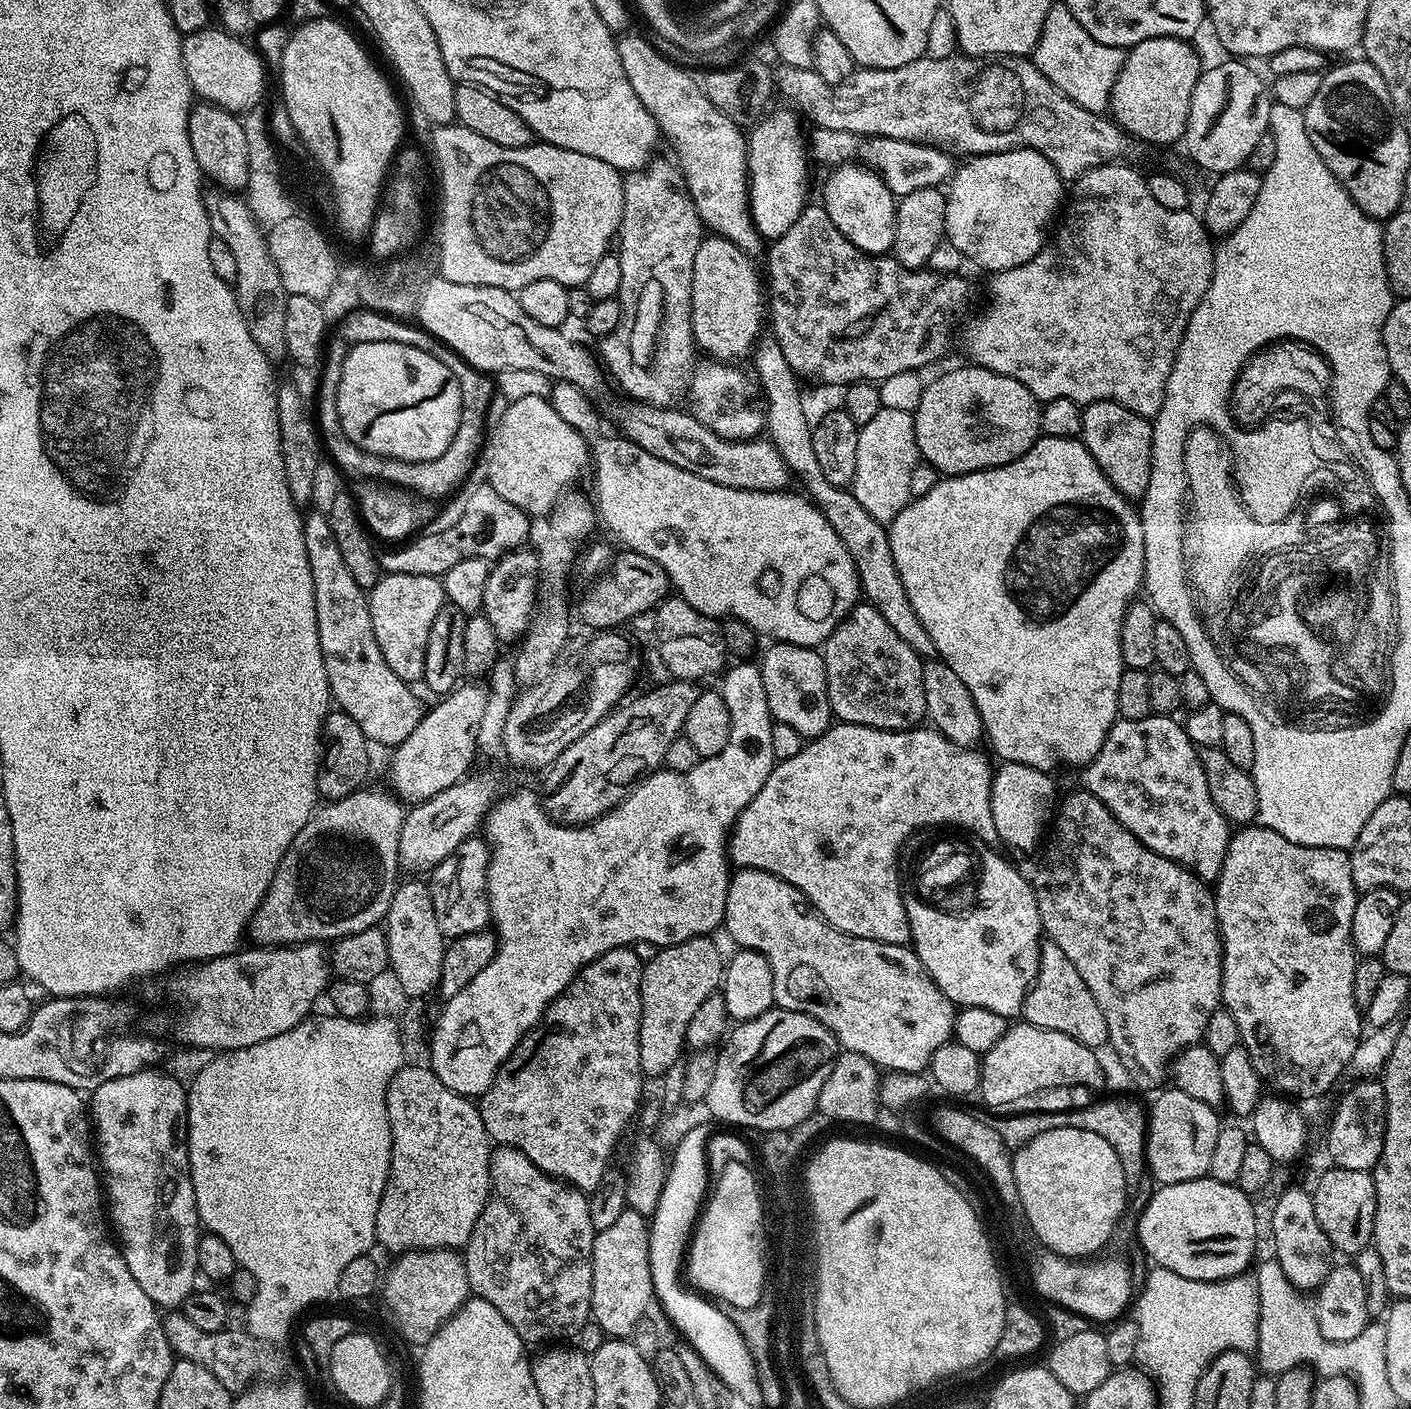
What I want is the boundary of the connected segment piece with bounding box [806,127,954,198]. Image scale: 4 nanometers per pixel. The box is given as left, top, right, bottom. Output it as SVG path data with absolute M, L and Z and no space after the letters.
M813 127L812 137L806 140L813 161L827 166L859 162L872 169L882 182L899 198L914 194L914 190L943 185L954 171L953 157L934 144L919 144L913 140L895 140L885 136L859 136L853 132L839 132Z

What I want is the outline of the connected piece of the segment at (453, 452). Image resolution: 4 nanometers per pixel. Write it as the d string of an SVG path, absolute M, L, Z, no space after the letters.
M329 339L326 344L326 355L322 360L322 365L324 364L324 381L320 384L318 435L331 461L348 478L351 478L351 476L365 476L368 482L383 482L385 485L396 485L397 488L405 489L417 497L419 497L418 495L451 497L455 493L452 491L463 482L464 475L468 472L468 459L471 458L472 452L476 452L480 448L480 440L476 435L480 432L481 413L471 412L471 410L465 411L460 421L460 431L450 442L446 454L442 454L430 462L402 462L394 458L370 454L366 450L354 446L354 442L350 442L350 438L346 438L336 409L336 391L338 390L338 382L342 378L342 366L349 347L349 341Z

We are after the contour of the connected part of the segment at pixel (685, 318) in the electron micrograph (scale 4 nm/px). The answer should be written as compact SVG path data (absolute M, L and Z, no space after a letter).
M653 159L647 166L635 172L629 172L624 176L624 205L622 206L622 222L618 233L618 255L622 262L622 286L620 287L620 321L618 326L610 334L606 334L600 341L600 352L598 348L598 359L607 375L616 379L616 384L621 388L623 395L629 401L641 404L652 404L655 408L671 408L677 403L679 396L683 397L687 393L689 384L692 383L692 373L694 371L694 361L698 356L692 339L692 279L694 278L694 254L698 254L700 241L706 235L706 229L701 221L700 215L696 212L696 207L692 201L692 195L688 193L688 188L684 184L683 175L671 159Z

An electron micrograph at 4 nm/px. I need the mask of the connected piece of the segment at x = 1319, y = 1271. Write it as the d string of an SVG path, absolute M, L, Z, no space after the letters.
M1288 1188L1276 1200L1276 1205L1272 1208L1272 1244L1276 1247L1274 1259L1282 1266L1282 1270L1286 1270L1286 1278L1290 1278L1290 1282L1295 1288L1301 1290L1315 1290L1328 1276L1328 1271L1334 1267L1334 1249L1330 1238L1326 1238L1326 1234L1322 1230L1322 1226L1318 1226L1318 1218L1314 1214L1314 1206L1312 1205L1311 1191L1304 1188Z

